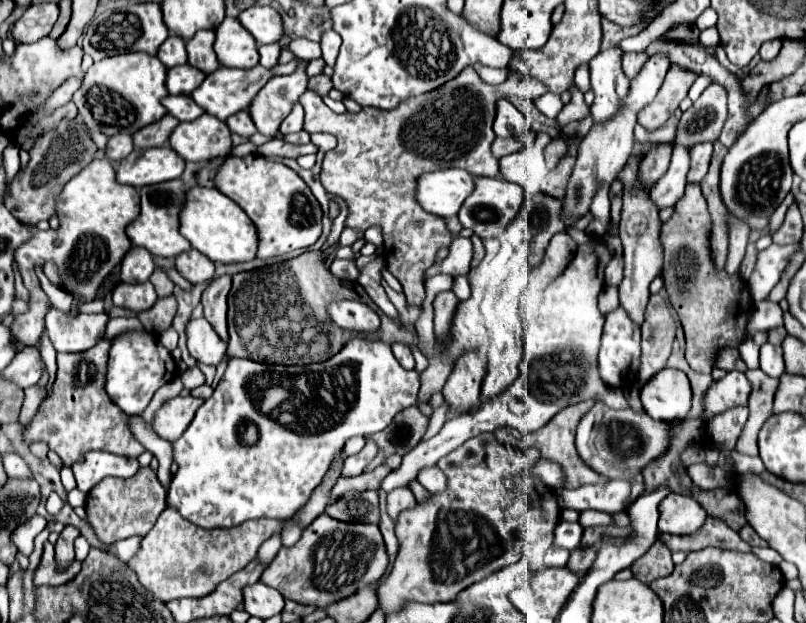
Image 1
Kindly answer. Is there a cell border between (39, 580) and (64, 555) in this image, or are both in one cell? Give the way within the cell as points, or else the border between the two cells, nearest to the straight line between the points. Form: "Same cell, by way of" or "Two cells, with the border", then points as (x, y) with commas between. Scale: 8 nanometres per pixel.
Two cells, with the border (54, 544), (55, 560), (57, 570), (59, 572), (68, 570), (68, 567), (70, 567), (70, 565), (75, 560)

